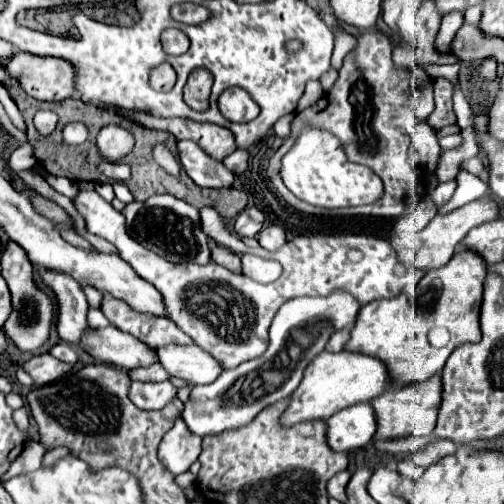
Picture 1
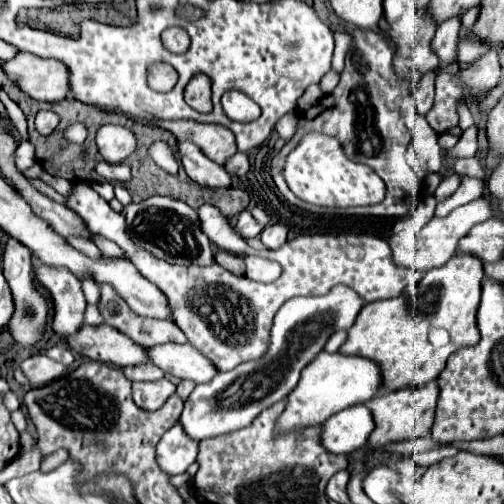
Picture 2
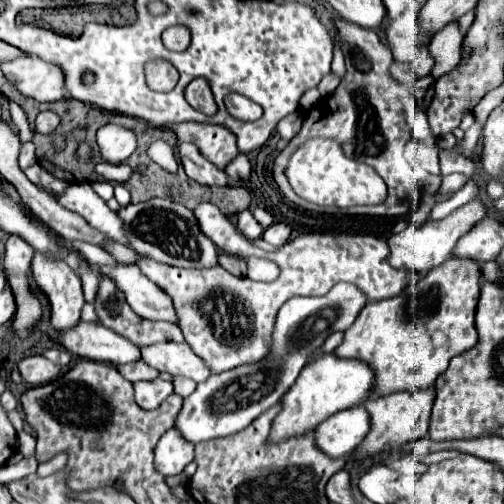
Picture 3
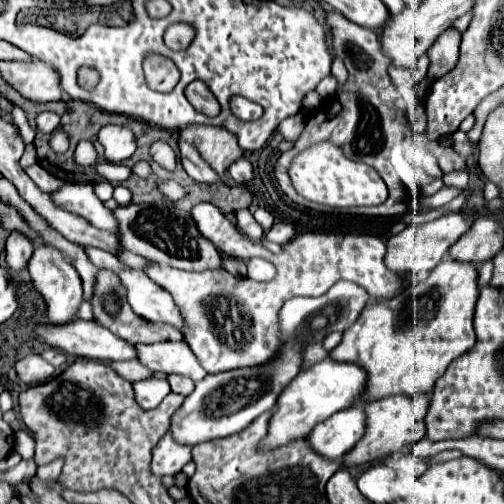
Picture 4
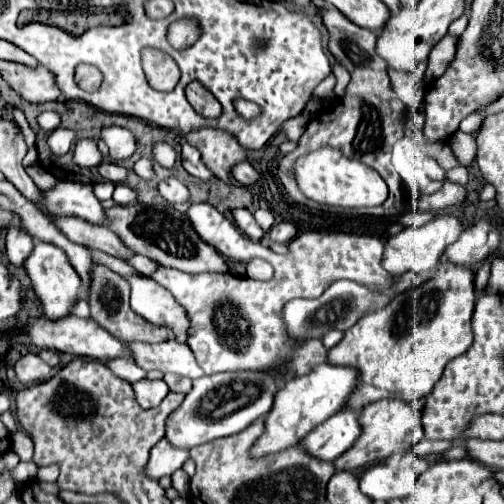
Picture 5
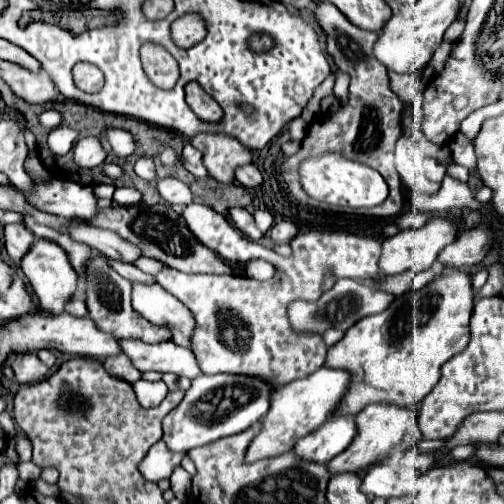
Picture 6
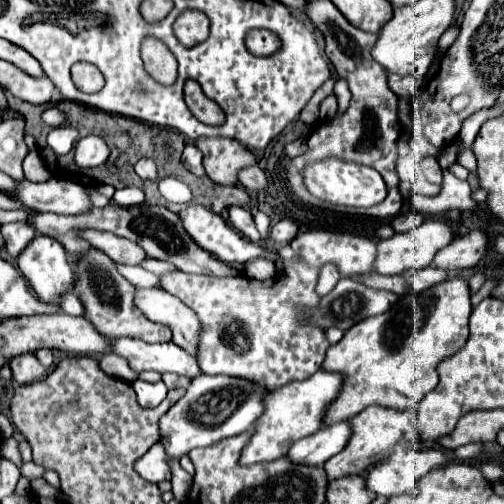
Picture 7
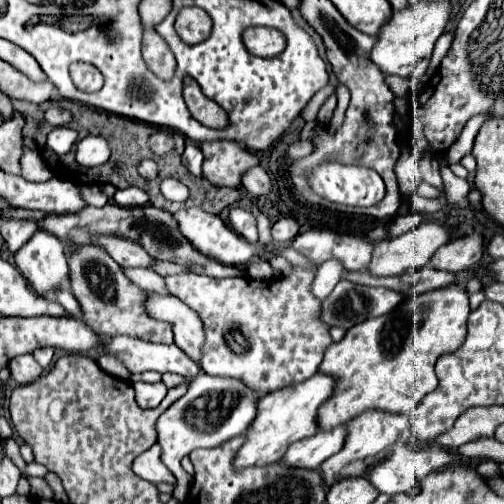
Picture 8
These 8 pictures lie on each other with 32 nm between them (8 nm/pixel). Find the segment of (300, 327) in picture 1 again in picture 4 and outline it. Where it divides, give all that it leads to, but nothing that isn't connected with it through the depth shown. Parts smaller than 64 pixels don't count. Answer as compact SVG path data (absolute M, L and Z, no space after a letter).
M348 280L336 282L326 294L318 298L288 300L280 310L282 350L278 358L260 368L240 368L240 370L210 374L198 380L194 392L188 394L184 398L184 404L174 412L168 432L178 444L196 446L244 430L260 414L274 408L278 394L298 374L302 350L312 342L322 342L328 332L348 330L358 320L362 310L372 302L378 300L374 300L364 288Z

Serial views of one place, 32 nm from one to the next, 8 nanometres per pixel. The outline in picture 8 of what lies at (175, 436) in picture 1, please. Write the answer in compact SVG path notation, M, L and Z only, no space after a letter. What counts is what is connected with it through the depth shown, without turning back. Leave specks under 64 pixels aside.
M152 446L150 450L146 450L144 454L140 454L134 462L132 462L132 470L136 476L152 482L152 484L158 484L158 482L166 482L166 484L176 484L176 478L174 474L162 464L160 460L160 448Z

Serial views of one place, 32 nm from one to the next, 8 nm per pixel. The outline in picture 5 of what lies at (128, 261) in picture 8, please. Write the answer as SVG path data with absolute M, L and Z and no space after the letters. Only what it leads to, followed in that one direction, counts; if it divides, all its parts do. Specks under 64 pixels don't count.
M54 216L58 228L72 240L78 244L84 244L88 248L106 252L110 256L116 256L120 260L128 260L130 256L134 256L134 250L130 250L112 230L102 228L102 226L94 226L86 220L80 220L76 216Z

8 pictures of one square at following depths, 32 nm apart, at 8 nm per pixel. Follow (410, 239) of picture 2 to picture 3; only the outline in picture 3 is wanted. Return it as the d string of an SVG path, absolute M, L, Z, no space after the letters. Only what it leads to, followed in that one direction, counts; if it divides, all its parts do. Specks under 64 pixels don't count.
M468 202L466 206L458 208L456 212L448 214L442 220L430 220L430 222L424 222L422 226L418 226L418 228L406 228L400 234L394 234L394 236L388 238L388 248L390 248L388 264L392 268L408 270L408 272L414 272L414 274L422 276L422 274L430 272L432 268L440 266L446 258L450 258L452 248L456 246L458 238L464 236L484 216L486 216L486 206L484 204Z

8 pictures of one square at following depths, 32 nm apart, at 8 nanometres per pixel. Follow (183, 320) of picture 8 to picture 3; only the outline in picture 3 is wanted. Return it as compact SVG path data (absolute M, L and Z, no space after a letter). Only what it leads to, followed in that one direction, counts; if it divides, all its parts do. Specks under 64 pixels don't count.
M118 264L116 268L104 266L98 270L102 276L112 276L116 284L120 284L120 290L126 294L130 308L138 316L146 320L166 320L178 324L172 298L162 288L158 288L152 280L148 280L138 266Z

